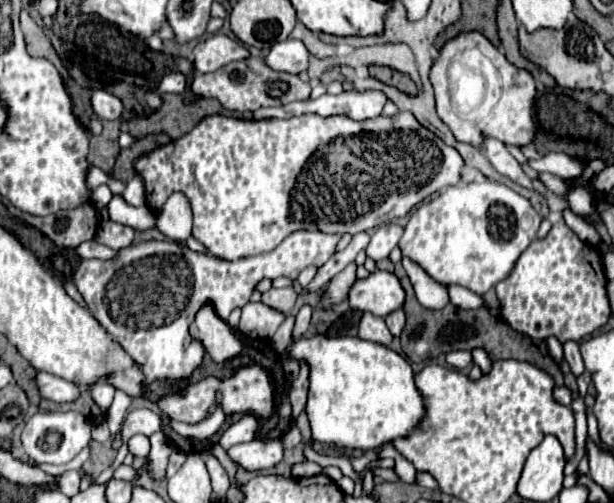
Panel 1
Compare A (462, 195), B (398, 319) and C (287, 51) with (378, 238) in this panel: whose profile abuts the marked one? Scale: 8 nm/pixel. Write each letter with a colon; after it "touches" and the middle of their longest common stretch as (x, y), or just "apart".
A: touches (401, 236)
B: apart
C: apart

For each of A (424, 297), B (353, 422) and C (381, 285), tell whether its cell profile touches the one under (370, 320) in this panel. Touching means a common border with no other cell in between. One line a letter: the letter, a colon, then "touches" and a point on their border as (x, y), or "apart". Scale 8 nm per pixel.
A: apart
B: touches (372, 341)
C: touches (373, 314)

